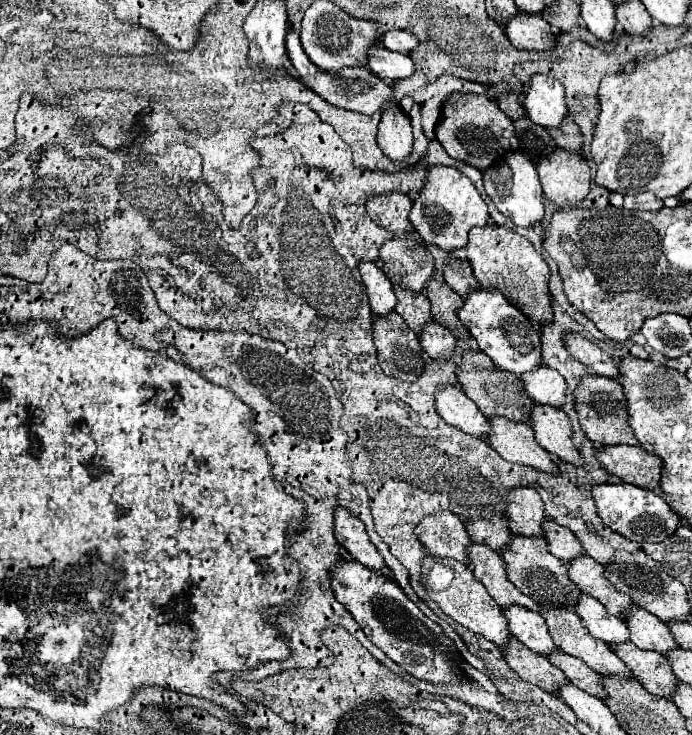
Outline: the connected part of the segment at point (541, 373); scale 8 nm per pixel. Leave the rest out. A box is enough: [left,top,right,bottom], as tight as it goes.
[520,365,566,407]

